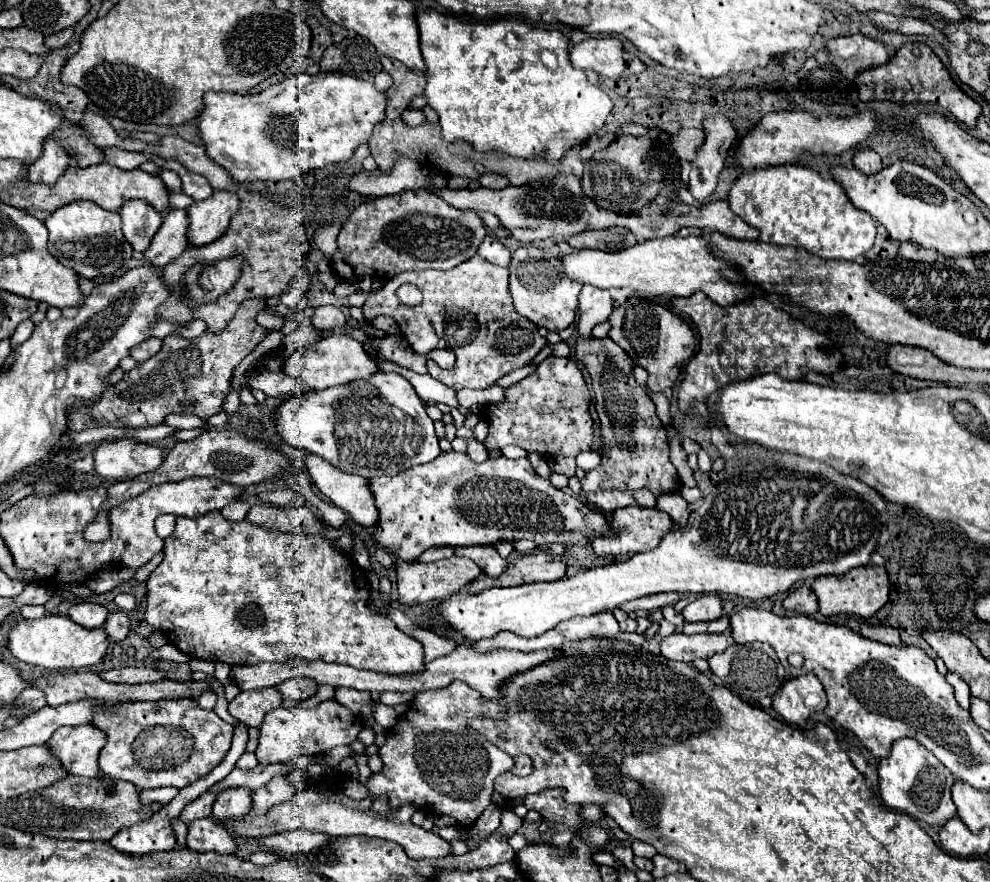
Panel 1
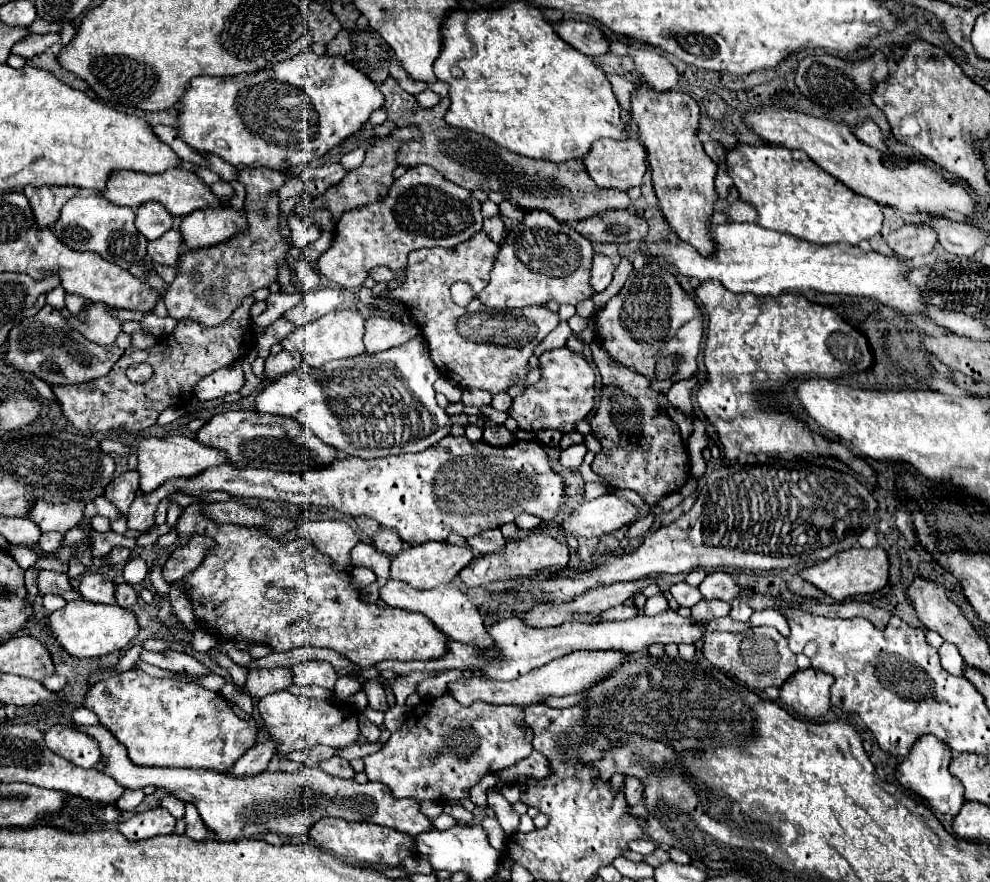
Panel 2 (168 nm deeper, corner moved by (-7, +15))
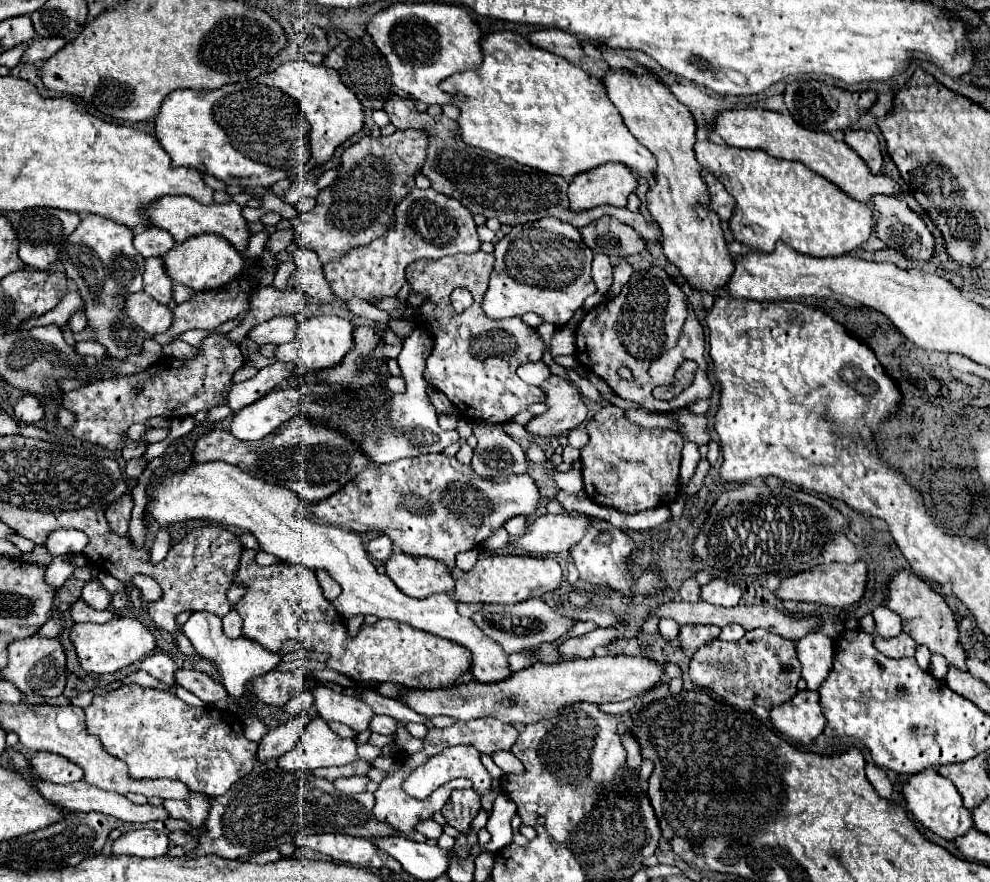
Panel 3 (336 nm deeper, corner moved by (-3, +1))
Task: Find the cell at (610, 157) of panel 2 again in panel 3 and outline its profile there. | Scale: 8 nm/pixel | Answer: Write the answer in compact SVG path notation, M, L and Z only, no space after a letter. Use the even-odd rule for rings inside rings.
M603 163L593 171L575 175L569 185L571 211L585 211L597 205L625 207L627 197L637 189L637 179L623 163Z

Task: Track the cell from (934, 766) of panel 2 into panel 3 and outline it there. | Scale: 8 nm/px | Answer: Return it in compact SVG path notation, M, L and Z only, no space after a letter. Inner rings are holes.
M927 767L921 773L915 773L907 779L903 785L903 797L907 801L907 809L913 813L913 817L939 837L953 841L957 835L965 835L973 827L973 817L971 811L963 807L963 799L953 783L949 779L941 777L937 767Z

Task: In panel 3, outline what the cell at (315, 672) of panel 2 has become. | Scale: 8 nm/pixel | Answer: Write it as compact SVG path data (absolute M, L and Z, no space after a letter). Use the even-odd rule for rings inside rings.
M323 685L313 687L311 693L315 697L315 709L323 719L333 719L333 721L345 723L357 735L369 727L373 711L361 699L337 693Z

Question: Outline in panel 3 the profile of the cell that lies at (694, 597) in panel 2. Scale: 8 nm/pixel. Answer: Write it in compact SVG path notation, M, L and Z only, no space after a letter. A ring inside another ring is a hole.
M687 579L681 589L679 589L679 597L681 601L687 601L687 603L697 603L699 601L699 585L695 579Z

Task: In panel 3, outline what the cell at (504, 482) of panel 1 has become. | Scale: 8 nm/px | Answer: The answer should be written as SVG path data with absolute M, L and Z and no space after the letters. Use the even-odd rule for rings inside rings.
M445 453L421 455L413 459L401 459L389 465L369 465L353 481L349 481L341 491L329 495L321 503L309 503L307 509L315 521L325 525L337 525L353 533L379 531L391 537L393 545L407 555L425 555L443 561L451 569L455 567L455 555L461 551L471 551L497 529L505 525L507 519L523 515L531 517L541 505L541 493L537 483L529 475L507 475L501 479L473 475L473 467L459 463L455 457Z

